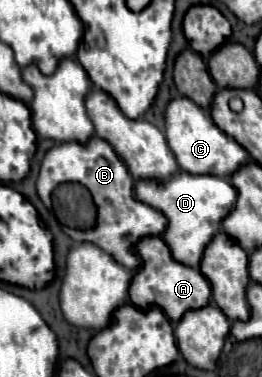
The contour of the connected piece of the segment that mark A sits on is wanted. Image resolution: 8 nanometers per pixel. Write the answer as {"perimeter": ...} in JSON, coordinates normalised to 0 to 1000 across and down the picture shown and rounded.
{"perimeter":[[[607,626],[538,631],[538,642],[523,642],[508,653],[508,668],[538,690],[538,706],[492,753],[492,796],[515,812],[531,812],[531,817],[599,812],[630,828],[630,838],[660,859],[676,859],[714,822],[752,822],[767,812],[790,812],[790,801],[805,790],[805,759],[798,759],[790,737],[752,711],[706,706],[706,700],[660,690],[637,647]]]}

